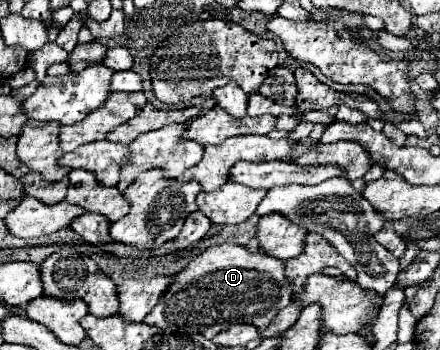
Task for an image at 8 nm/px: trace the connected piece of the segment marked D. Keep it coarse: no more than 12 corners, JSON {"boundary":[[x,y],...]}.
{"boundary":[[237,244],[195,256],[145,324],[267,328],[285,262]]}

